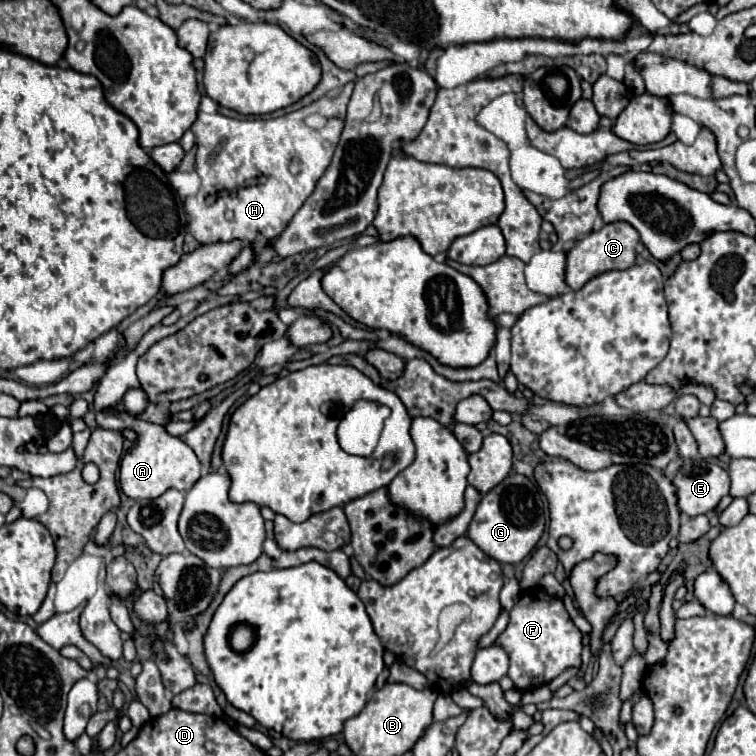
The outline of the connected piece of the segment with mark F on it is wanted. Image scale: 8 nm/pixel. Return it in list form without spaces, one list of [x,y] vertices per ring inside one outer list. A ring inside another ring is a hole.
[[[540,586],[522,592],[520,600],[510,610],[506,630],[492,642],[492,646],[500,646],[508,654],[508,676],[522,692],[552,682],[566,668],[580,668],[584,648],[582,632],[574,626],[562,598],[546,594]]]

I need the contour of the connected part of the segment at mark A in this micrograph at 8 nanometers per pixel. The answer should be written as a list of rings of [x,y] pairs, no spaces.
[[[118,412],[120,422],[118,426],[130,428],[134,430],[136,442],[134,446],[124,454],[122,462],[120,462],[120,488],[128,498],[158,498],[160,494],[164,494],[168,488],[176,488],[176,490],[190,490],[196,480],[200,478],[200,460],[196,458],[194,450],[178,436],[170,436],[166,432],[164,426],[160,424],[152,424],[140,418],[134,418],[126,412]]]

